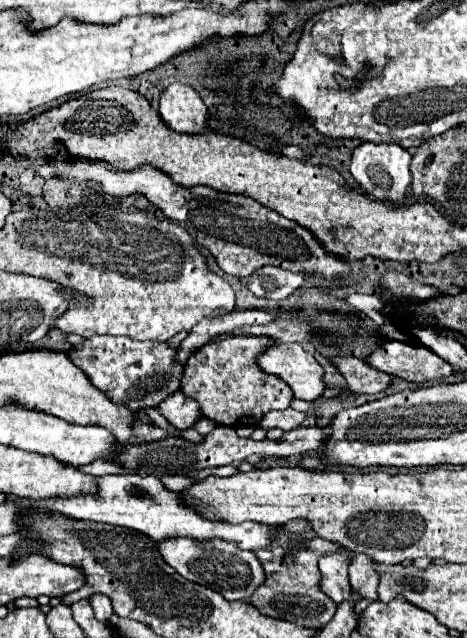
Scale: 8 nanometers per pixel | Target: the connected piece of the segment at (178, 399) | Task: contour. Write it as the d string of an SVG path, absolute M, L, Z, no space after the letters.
M178 391L172 399L164 401L158 409L168 419L168 423L180 431L194 427L194 423L204 417L200 405L194 399L186 397L182 391Z

